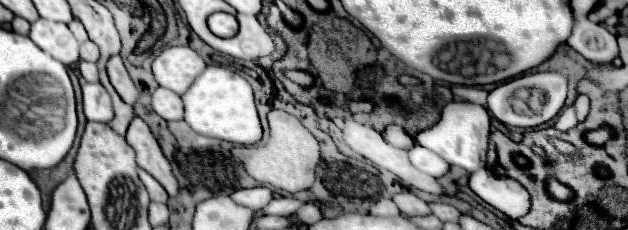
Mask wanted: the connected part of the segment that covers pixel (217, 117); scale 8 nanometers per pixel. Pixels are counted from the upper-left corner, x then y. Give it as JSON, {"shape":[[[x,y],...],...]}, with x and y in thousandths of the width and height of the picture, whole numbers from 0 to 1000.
{"shape":[[[330,287],[288,426],[295,452],[295,530],[314,583],[387,635],[416,609],[416,530],[403,443],[403,391],[384,322],[358,287]]]}

